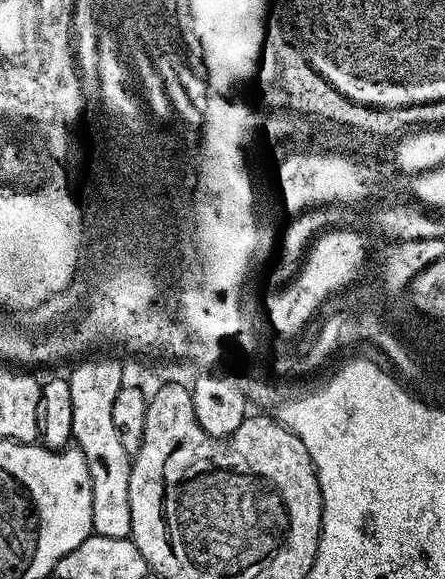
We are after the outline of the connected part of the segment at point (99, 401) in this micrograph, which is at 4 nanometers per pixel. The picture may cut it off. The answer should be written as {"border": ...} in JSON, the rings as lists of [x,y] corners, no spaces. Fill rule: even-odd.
{"border":[[[94,358],[75,363],[75,368],[68,372],[72,390],[72,440],[88,462],[88,474],[92,482],[93,535],[125,540],[132,526],[132,510],[128,506],[132,456],[120,443],[112,420],[113,402],[124,385],[122,368],[114,360],[90,359]]]}

